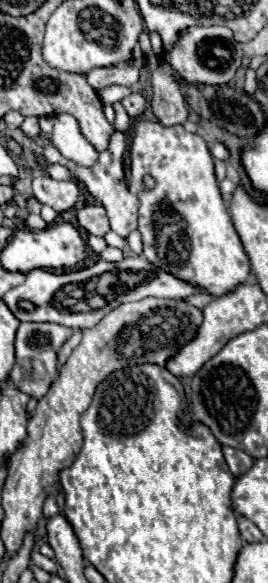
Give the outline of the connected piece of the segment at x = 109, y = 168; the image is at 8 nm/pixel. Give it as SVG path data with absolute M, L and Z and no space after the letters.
M114 132L114 134L110 136L108 148L100 152L98 162L96 162L92 168L80 168L80 166L76 166L76 164L72 164L70 160L64 158L52 143L44 147L44 156L49 162L66 166L74 176L78 176L78 178L86 184L88 192L90 192L96 200L102 202L102 206L106 208L111 229L119 235L120 230L126 232L126 228L120 228L120 224L132 222L132 230L136 228L136 212L138 212L136 196L128 192L126 182L124 182L124 170L122 170L122 154L124 154L124 150L126 150L126 138L124 138L124 134L122 134L122 132Z

